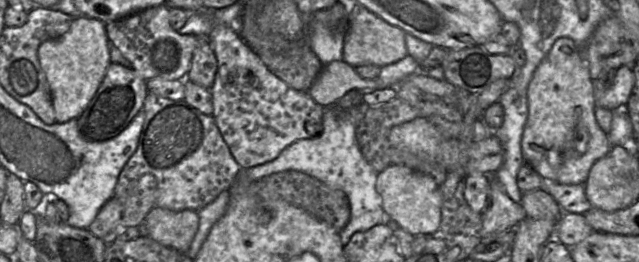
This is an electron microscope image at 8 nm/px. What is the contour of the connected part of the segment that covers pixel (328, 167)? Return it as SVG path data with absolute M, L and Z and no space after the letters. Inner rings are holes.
M325 107L323 129L313 138L301 139L286 147L269 164L256 168L247 182L287 170L306 173L328 187L343 191L350 204L350 219L339 231L343 246L346 246L356 232L363 232L379 224L387 224L382 197L376 191L378 172L363 157L355 136L354 119L351 113L344 113L335 107Z

